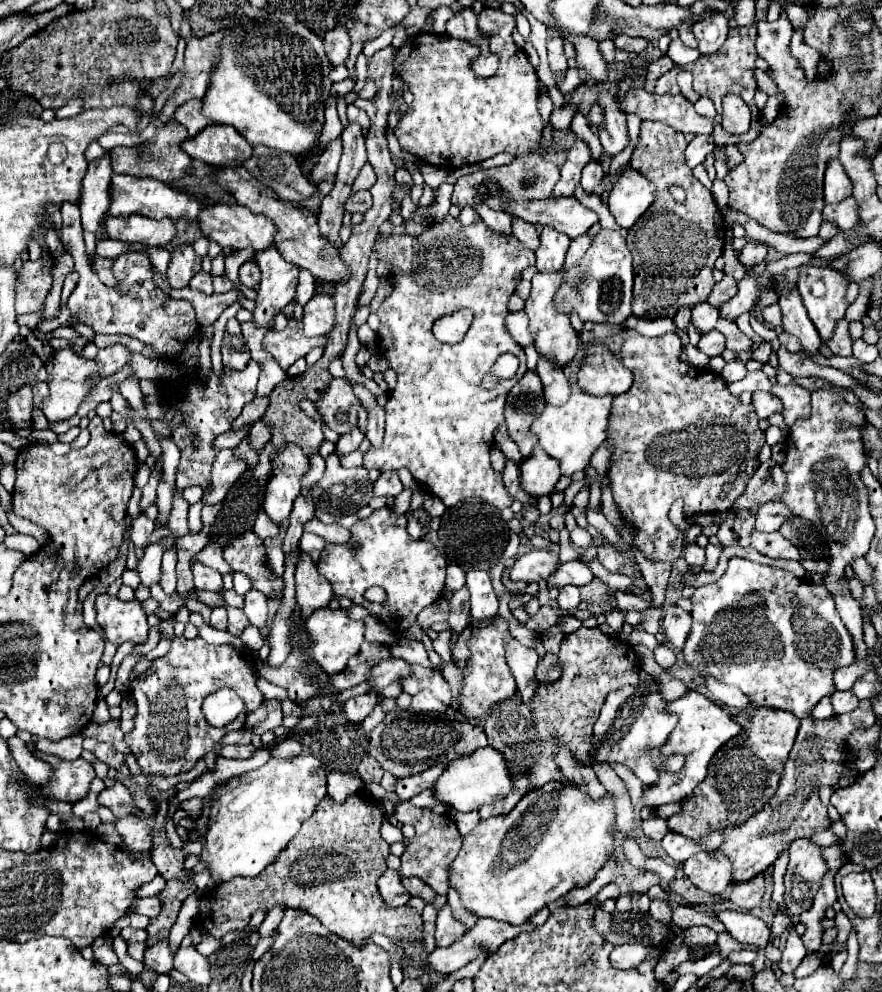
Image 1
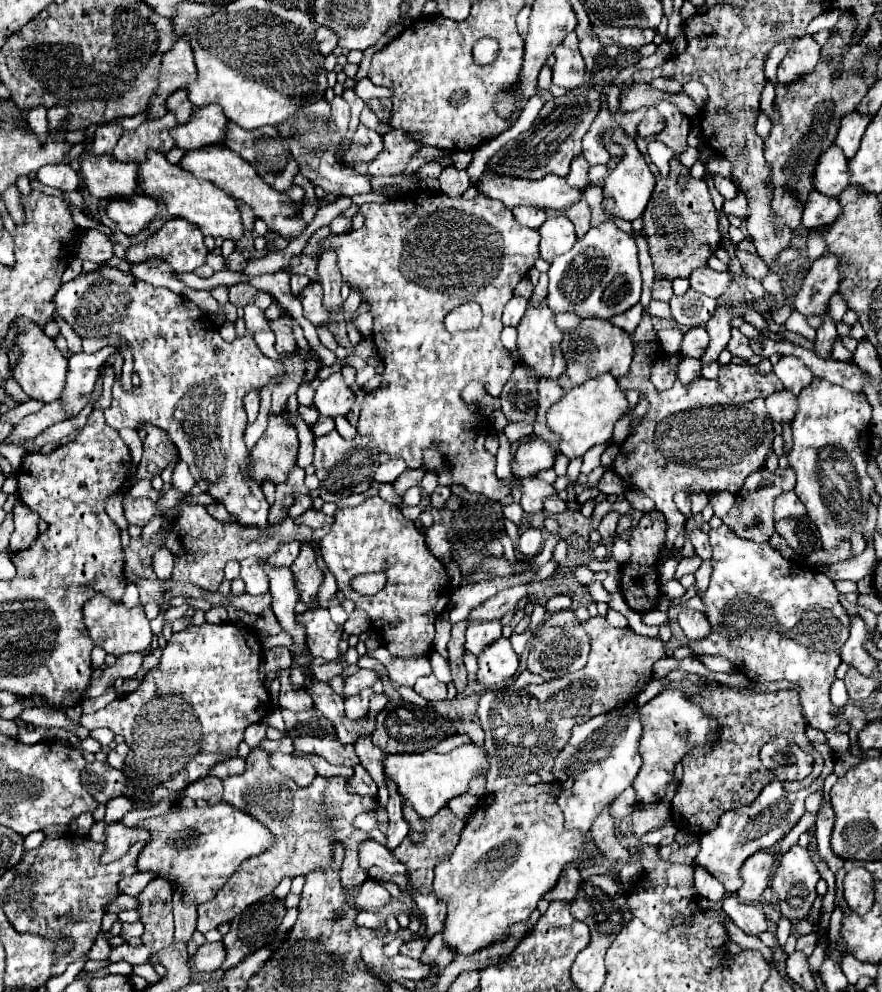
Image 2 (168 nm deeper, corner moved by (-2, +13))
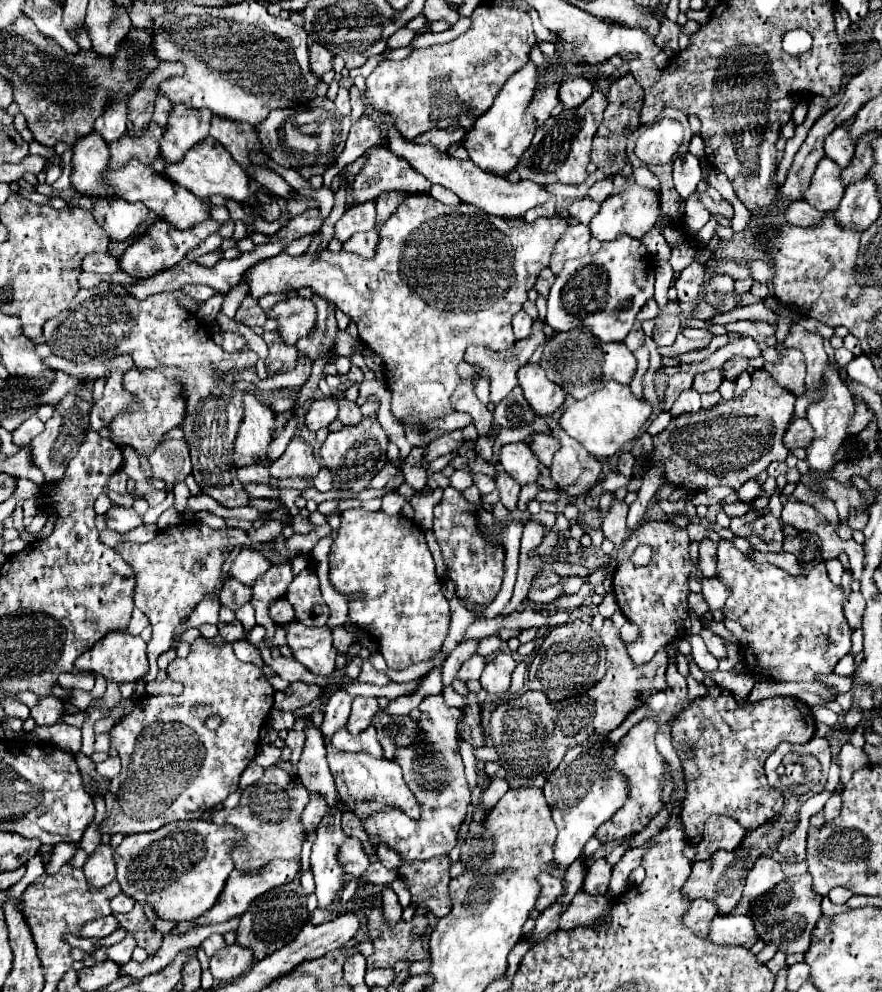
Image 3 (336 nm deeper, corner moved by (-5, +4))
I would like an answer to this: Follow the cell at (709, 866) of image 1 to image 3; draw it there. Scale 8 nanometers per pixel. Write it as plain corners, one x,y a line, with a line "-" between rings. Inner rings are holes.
695,899
691,909
685,913
685,925
693,927
697,935
707,935
709,933
709,923
717,915
717,905
709,899

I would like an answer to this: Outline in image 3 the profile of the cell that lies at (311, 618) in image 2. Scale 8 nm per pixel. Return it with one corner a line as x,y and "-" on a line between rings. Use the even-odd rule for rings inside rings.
297,621
287,629
287,645
291,647
295,659
311,673
329,675
335,671
337,649
327,625
307,627

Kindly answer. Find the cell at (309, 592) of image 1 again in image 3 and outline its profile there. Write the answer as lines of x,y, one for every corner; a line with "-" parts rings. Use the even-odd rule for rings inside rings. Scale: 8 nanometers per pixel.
303,569
299,575
295,575
285,597
293,605
297,621
311,627
321,627
327,623
329,607
321,597
319,579
313,569

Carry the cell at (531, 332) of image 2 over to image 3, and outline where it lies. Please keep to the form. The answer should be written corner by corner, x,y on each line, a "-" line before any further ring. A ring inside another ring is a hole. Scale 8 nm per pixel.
527,363
517,373
519,385
523,389
525,399
533,407
533,411
541,417
555,413
565,401
565,391
561,385
553,383
541,363

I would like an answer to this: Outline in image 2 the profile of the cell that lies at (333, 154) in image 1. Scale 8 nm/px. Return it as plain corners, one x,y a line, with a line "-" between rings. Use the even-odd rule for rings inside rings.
336,96
332,100
332,120
334,120
336,128
340,130
340,134
344,136
348,130
348,122
350,122
350,106
342,96

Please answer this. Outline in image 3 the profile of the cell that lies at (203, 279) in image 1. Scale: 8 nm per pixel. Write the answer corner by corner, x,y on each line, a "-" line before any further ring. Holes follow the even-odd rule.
186,285
181,291
185,295
191,295
195,299
201,299
202,302
211,298
211,295
215,295
215,290
207,285

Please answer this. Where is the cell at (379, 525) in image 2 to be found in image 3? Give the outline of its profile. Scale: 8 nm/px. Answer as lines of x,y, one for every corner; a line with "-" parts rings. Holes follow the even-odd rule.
343,511
339,535
329,551
329,579
339,593
365,591
365,599
349,603
349,621
377,641
389,669
407,669
441,651
449,627
449,601
441,591
425,533
405,515

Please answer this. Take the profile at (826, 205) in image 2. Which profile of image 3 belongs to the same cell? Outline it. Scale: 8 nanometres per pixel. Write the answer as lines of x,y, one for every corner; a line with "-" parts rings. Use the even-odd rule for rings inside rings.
793,201
789,205
789,209
785,211
785,219
791,225
799,225
799,227
815,227
821,223
823,213
817,211
815,207
811,207
805,201

